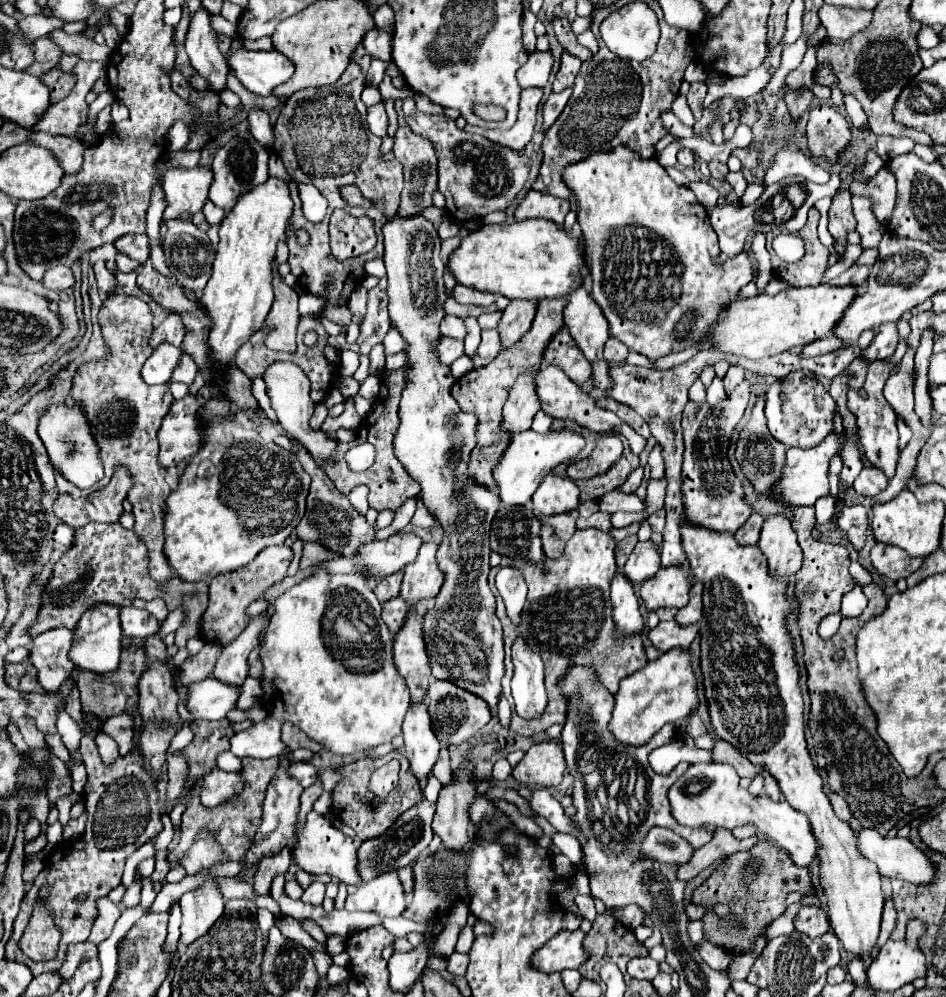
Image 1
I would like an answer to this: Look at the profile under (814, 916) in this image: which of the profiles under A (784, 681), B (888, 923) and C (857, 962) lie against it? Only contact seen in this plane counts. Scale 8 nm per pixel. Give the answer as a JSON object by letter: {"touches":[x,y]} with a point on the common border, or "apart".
{"A":{"touches":[829,921]},"B":"apart","C":"apart"}

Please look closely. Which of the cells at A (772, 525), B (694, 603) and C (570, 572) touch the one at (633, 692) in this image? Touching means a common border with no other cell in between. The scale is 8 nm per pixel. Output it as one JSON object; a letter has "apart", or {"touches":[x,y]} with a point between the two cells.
{"A":"apart","B":"apart","C":{"touches":[628,675]}}

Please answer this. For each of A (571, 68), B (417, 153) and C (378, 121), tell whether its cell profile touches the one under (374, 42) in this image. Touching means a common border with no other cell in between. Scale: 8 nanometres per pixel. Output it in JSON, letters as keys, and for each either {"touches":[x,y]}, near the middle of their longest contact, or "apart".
{"A":"apart","B":"apart","C":"apart"}

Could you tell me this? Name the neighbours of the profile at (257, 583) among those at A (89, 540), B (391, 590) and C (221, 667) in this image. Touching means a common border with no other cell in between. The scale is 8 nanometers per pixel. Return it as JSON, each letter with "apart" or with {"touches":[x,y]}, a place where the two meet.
{"A":{"touches":[205,609]},"B":"apart","C":{"touches":[238,635]}}

